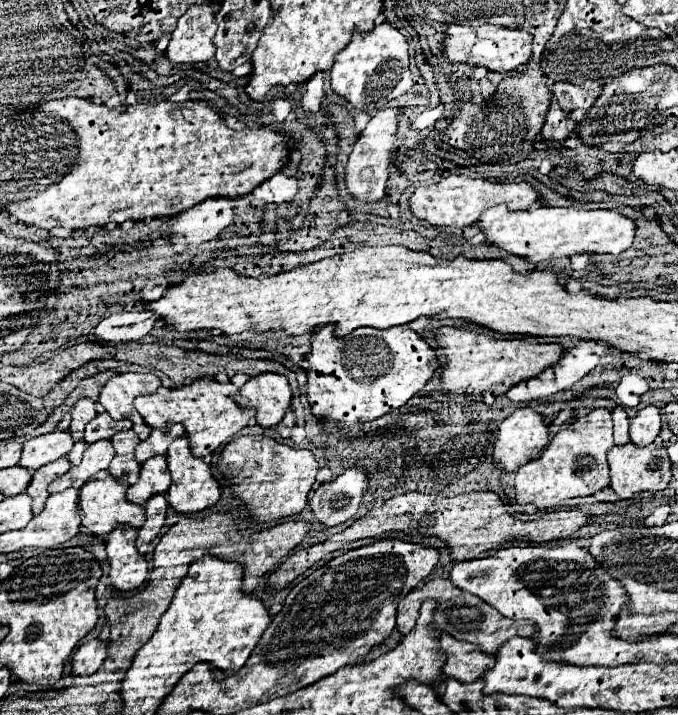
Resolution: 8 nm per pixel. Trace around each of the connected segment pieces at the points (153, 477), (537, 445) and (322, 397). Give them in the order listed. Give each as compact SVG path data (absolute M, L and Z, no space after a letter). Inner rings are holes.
M155 456L153 460L147 460L141 466L141 476L137 484L127 488L127 500L143 506L151 496L167 492L169 484L171 484L171 474L167 468L167 460L165 456Z
M517 408L497 430L493 444L493 464L501 472L515 472L519 466L535 460L549 444L549 432L543 416L531 408Z
M397 326L389 330L375 328L359 328L353 330L345 338L335 338L333 328L319 328L311 342L309 352L309 372L307 372L307 396L311 404L311 412L315 418L331 422L335 426L355 426L359 422L375 420L387 412L401 408L407 404L411 396L415 396L435 374L439 366L435 366L433 350L429 344L411 328Z

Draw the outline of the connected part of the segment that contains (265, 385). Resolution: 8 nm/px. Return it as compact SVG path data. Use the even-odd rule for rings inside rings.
M259 374L253 376L239 396L249 408L255 408L255 420L263 428L277 426L291 406L291 388L283 374Z

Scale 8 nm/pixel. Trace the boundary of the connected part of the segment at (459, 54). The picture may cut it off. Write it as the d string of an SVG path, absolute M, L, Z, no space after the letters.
M449 24L441 46L443 46L443 56L451 64L463 62L471 66L485 66L489 72L509 72L509 70L517 70L519 66L527 64L531 56L531 42L533 38L525 30L505 30L493 24L483 24L477 28Z

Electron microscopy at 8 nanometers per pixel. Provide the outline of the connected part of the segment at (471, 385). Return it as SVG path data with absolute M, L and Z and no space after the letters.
M439 328L435 330L435 340L443 350L445 364L441 370L441 394L471 394L481 396L491 392L493 396L503 396L511 386L529 380L555 364L561 358L561 344L537 344L527 338L515 340L495 340L487 332L463 330L463 328Z

